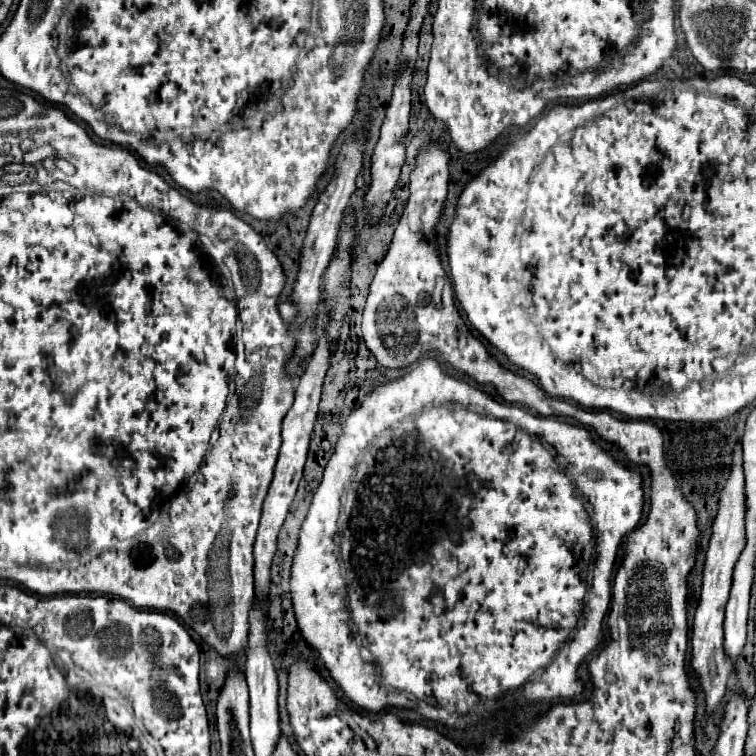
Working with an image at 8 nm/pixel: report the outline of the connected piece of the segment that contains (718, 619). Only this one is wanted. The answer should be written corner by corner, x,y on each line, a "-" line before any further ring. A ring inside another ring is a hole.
738,441
738,447
734,447
732,465
730,465
730,477
726,485
722,487
722,495
718,501
718,513
712,523
712,537
706,551
706,563
704,563
704,581
702,581
702,595
696,607
694,625
692,625
692,661
690,669
698,679
698,685
704,693
704,705
706,715
710,717
714,709
720,705
726,683
732,671
732,663
724,655
722,641
724,641
724,609
728,603
728,593
732,585
732,573
734,563
738,561
738,555
744,551
746,545
746,491
744,491
744,479
742,479
742,445

